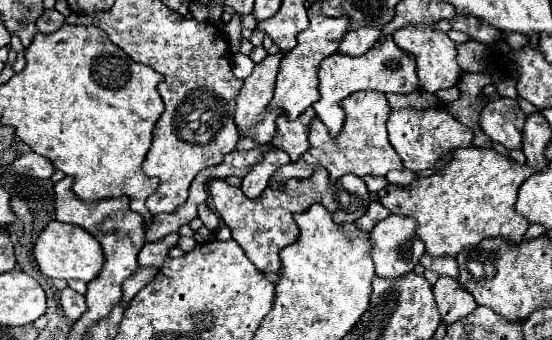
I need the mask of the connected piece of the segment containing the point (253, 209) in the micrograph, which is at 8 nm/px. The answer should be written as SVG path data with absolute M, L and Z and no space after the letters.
M315 168L313 176L309 176L305 180L291 178L285 182L285 188L281 188L281 190L273 190L269 186L255 200L247 198L241 192L241 188L229 186L225 180L219 180L219 178L209 180L209 194L211 194L217 214L223 218L223 222L231 230L233 240L243 248L245 256L261 272L279 272L279 268L281 268L279 252L297 240L299 228L293 220L293 214L305 212L313 202L319 202L331 212L335 222L343 224L343 222L359 220L367 212L367 204L369 204L367 186L359 176L345 174L343 178L331 182L325 168Z

